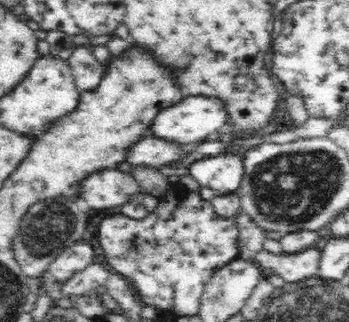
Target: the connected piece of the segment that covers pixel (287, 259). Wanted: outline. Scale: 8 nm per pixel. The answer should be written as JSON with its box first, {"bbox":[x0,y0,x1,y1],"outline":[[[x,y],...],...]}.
{"bbox":[253,249,319,283],"outline":[[[263,249],[253,259],[264,275],[277,274],[286,283],[297,282],[317,274],[319,251],[307,249],[299,253],[269,253]]]}

